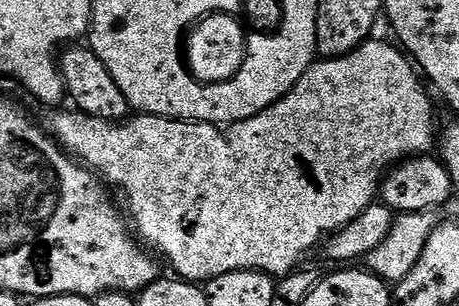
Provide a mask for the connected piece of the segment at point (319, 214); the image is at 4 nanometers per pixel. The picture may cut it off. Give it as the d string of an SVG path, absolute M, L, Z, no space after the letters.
M368 40L361 43L353 52L349 52L340 58L323 58L311 63L309 69L301 76L301 80L297 80L297 84L293 84L293 88L281 100L277 100L269 108L265 108L261 112L257 112L257 116L249 116L240 122L232 122L230 124L216 125L214 122L181 122L178 118L162 118L156 114L136 113L134 116L128 116L118 122L110 118L90 118L89 115L82 112L74 112L75 114L55 114L51 118L51 126L49 132L53 138L67 151L68 154L74 156L78 161L86 164L90 169L94 170L96 175L108 187L120 190L127 197L127 210L130 221L133 223L134 231L144 243L149 242L162 256L162 261L172 266L176 270L174 273L180 279L196 284L206 284L217 276L225 276L225 272L237 272L238 270L261 270L264 274L272 276L282 276L291 273L292 270L298 270L304 265L303 262L307 258L307 253L314 248L315 245L322 243L331 237L335 231L340 230L345 224L349 224L349 220L355 220L357 216L361 216L361 212L365 212L365 208L369 208L371 202L376 201L377 195L381 190L381 176L386 175L396 164L412 157L423 156L428 153L427 150L436 145L437 142L437 126L435 130L435 112L431 104L431 98L427 95L428 87L425 85L424 79L421 77L420 71L413 65L412 59L398 45L390 46L387 42L375 42L376 40Z

